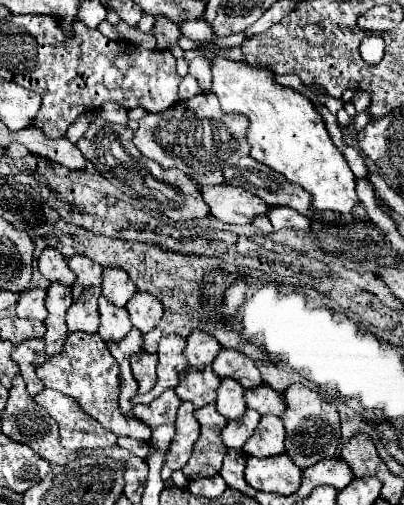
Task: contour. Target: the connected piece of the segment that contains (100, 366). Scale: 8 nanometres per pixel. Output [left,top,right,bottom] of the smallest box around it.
[37,333,151,443]

